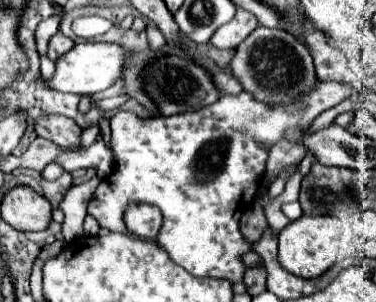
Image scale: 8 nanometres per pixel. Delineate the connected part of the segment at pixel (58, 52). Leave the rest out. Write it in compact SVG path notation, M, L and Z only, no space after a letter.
M57 32L57 34L51 38L51 42L49 42L49 58L51 58L53 62L57 62L57 60L59 60L63 54L67 54L73 46L75 46L73 40L69 40L67 36L63 36L61 32Z

